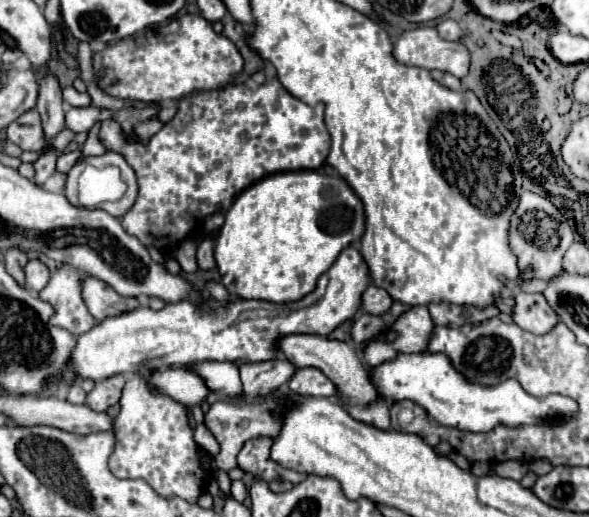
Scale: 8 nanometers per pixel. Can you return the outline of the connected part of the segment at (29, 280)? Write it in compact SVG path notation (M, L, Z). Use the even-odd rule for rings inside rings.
M31 259L25 265L25 285L31 291L41 291L49 281L49 269L45 263L41 263L39 259Z

